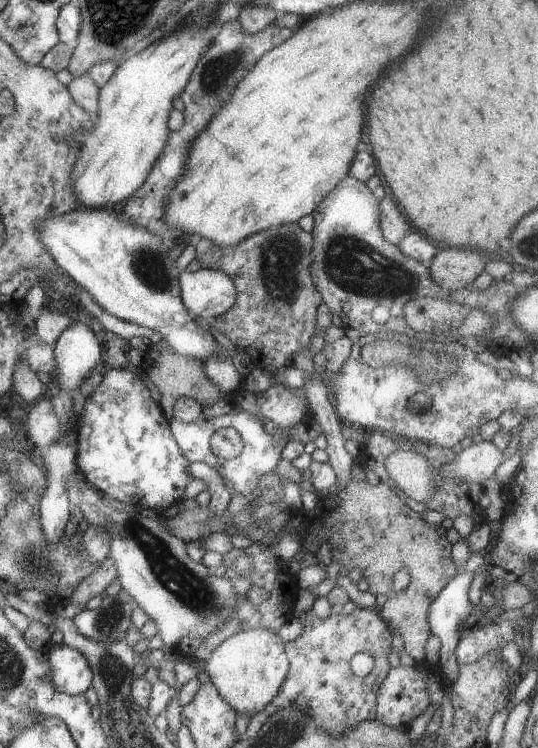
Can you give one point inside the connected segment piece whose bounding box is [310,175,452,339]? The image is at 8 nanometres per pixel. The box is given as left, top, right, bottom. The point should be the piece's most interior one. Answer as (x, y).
(364, 280)

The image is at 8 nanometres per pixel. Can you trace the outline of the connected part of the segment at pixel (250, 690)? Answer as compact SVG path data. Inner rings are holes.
M254 628L226 638L226 641L212 652L205 666L220 697L226 700L228 706L236 710L239 716L250 718L262 712L274 700L286 680L289 668L284 640L268 628Z

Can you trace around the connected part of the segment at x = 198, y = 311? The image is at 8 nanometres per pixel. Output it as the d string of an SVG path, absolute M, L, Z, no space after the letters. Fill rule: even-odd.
M212 268L180 272L178 286L186 310L196 319L221 316L234 306L238 295L232 278Z

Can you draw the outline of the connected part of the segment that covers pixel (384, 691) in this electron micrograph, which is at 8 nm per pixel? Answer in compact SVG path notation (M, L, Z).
M420 664L390 668L386 679L378 690L375 721L396 729L408 729L417 716L420 716L431 704L427 690L427 679L428 670L424 666L420 666Z

